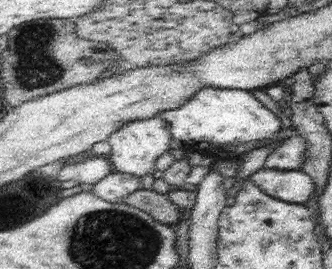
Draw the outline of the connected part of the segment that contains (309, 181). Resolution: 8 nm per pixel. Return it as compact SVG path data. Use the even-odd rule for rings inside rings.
M264 167L249 177L271 196L290 203L307 204L315 192L313 179L300 168L279 170Z

